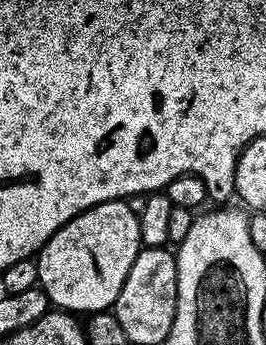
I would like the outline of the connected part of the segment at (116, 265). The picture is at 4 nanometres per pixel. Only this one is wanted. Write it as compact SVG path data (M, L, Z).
M123 200L102 202L92 210L85 210L73 220L66 222L39 251L37 255L38 285L47 293L48 303L60 310L78 312L83 316L110 311L125 284L125 276L129 276L129 268L133 268L133 260L139 255L140 249L139 216L129 212Z

